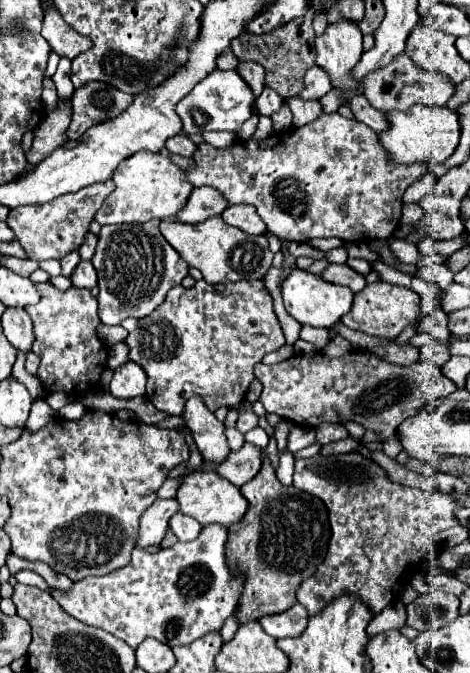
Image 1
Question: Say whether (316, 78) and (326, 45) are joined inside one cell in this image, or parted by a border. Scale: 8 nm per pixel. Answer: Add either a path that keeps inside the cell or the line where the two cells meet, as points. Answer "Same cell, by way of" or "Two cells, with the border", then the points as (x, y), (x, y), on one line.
Two cells, with the border (315, 64), (319, 65), (322, 69), (325, 69), (325, 72), (327, 72), (327, 74), (329, 75), (329, 80), (331, 81), (331, 88)

